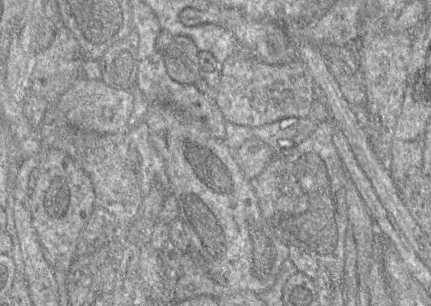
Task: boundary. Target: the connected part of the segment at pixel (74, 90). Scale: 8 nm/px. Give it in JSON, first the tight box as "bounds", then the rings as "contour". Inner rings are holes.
{"bounds":[55,78,134,134],"contour":[[[77,78],[55,105],[77,128],[99,134],[116,134],[129,128],[128,120],[133,111],[134,96],[132,89],[118,90],[109,87],[102,80]]]}

